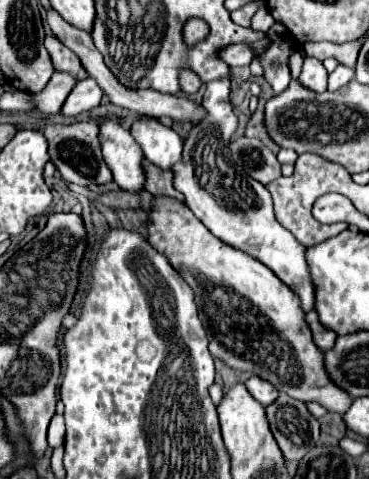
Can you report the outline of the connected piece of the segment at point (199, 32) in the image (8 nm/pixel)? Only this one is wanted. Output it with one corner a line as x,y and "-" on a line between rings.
189,19
189,23
185,23
185,41
189,45
197,43
197,39
203,39
207,33
209,27
201,19

